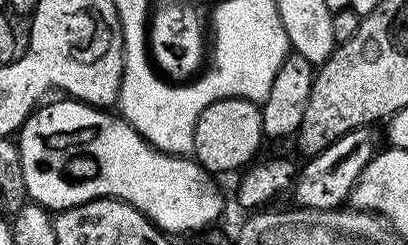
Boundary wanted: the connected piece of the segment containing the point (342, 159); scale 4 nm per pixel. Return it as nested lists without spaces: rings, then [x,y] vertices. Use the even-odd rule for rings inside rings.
[[[369,127],[357,128],[348,134],[344,134],[332,146],[328,146],[320,154],[309,157],[301,165],[298,178],[294,181],[292,189],[293,203],[300,208],[312,210],[332,210],[341,208],[349,201],[350,192],[355,182],[360,178],[364,166],[368,166],[370,160],[376,155],[374,148],[374,136]]]

